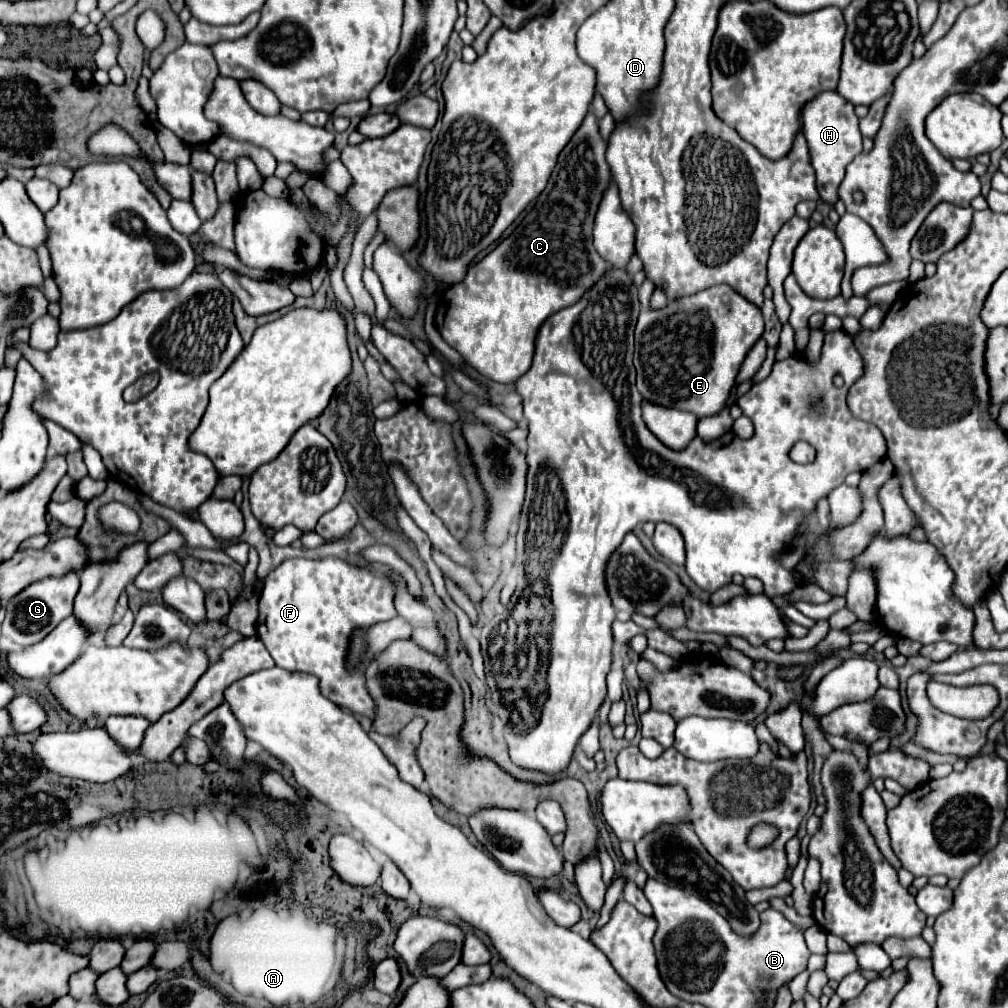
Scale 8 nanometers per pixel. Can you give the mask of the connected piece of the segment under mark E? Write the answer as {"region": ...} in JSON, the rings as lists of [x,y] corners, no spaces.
{"region":[[[729,285],[671,301],[659,311],[643,311],[635,327],[637,389],[659,405],[691,411],[697,417],[715,415],[725,407],[735,375],[761,335],[761,309]]]}

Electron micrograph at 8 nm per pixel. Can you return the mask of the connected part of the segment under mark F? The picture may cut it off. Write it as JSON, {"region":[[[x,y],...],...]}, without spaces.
{"region":[[[325,557],[325,559],[287,559],[283,561],[275,571],[271,571],[263,581],[263,591],[259,595],[259,621],[257,621],[257,633],[271,657],[275,659],[277,667],[287,671],[305,671],[319,677],[319,689],[327,699],[337,703],[339,707],[345,707],[353,713],[363,713],[369,719],[375,715],[375,705],[371,695],[365,689],[363,671],[373,661],[375,655],[371,655],[357,671],[347,673],[345,671],[345,657],[349,647],[349,635],[357,627],[369,627],[379,621],[393,619],[395,607],[393,607],[393,587],[387,579],[379,579],[371,575],[365,569],[347,565],[341,559]]]}

